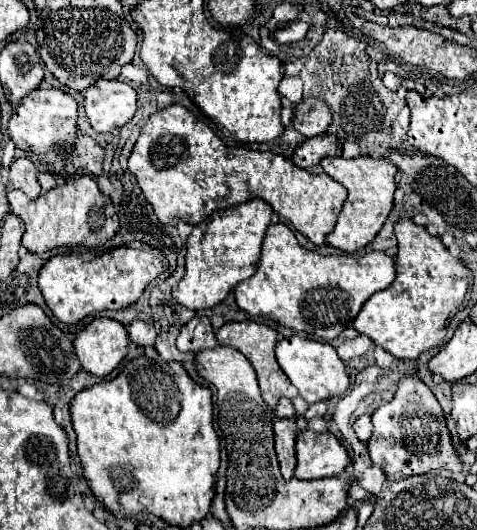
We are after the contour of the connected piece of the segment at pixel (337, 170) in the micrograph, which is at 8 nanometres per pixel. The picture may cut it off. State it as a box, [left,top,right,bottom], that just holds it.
[321,157,397,253]

